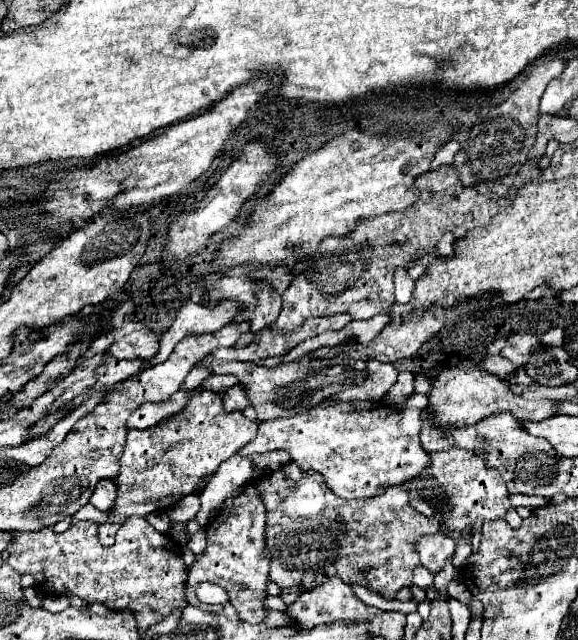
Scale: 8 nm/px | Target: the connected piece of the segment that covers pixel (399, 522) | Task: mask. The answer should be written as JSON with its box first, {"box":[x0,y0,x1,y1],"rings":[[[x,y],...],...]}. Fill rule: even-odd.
{"box":[259,462,439,600],"rings":[[[295,462],[285,464],[283,468],[279,468],[279,472],[263,474],[263,488],[259,488],[259,494],[267,512],[265,550],[267,554],[271,554],[269,578],[281,588],[301,586],[309,590],[335,576],[351,588],[359,584],[373,594],[381,594],[385,600],[395,600],[395,594],[403,586],[413,586],[413,570],[419,566],[415,542],[421,536],[435,534],[439,530],[439,522],[425,518],[409,506],[409,494],[399,486],[387,488],[379,496],[371,498],[343,500],[331,492],[319,472],[303,472]],[[327,506],[335,508],[343,516],[339,524],[337,520],[329,520],[325,516]]]}

